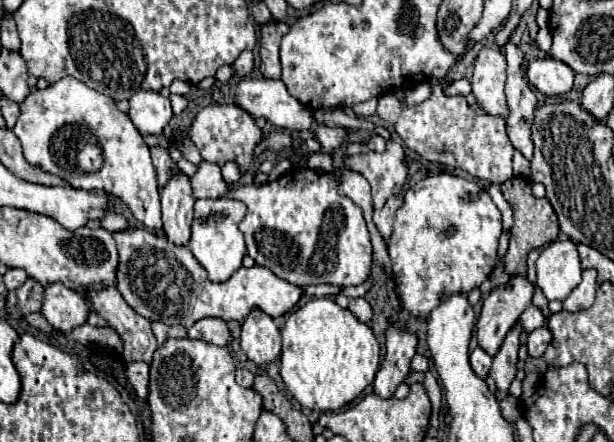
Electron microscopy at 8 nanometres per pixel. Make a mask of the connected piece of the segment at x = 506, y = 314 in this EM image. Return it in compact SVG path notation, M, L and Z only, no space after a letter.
M511 276L503 286L497 286L483 302L481 316L477 320L477 338L479 346L495 356L503 344L505 334L513 328L521 312L531 306L535 284L527 276Z

